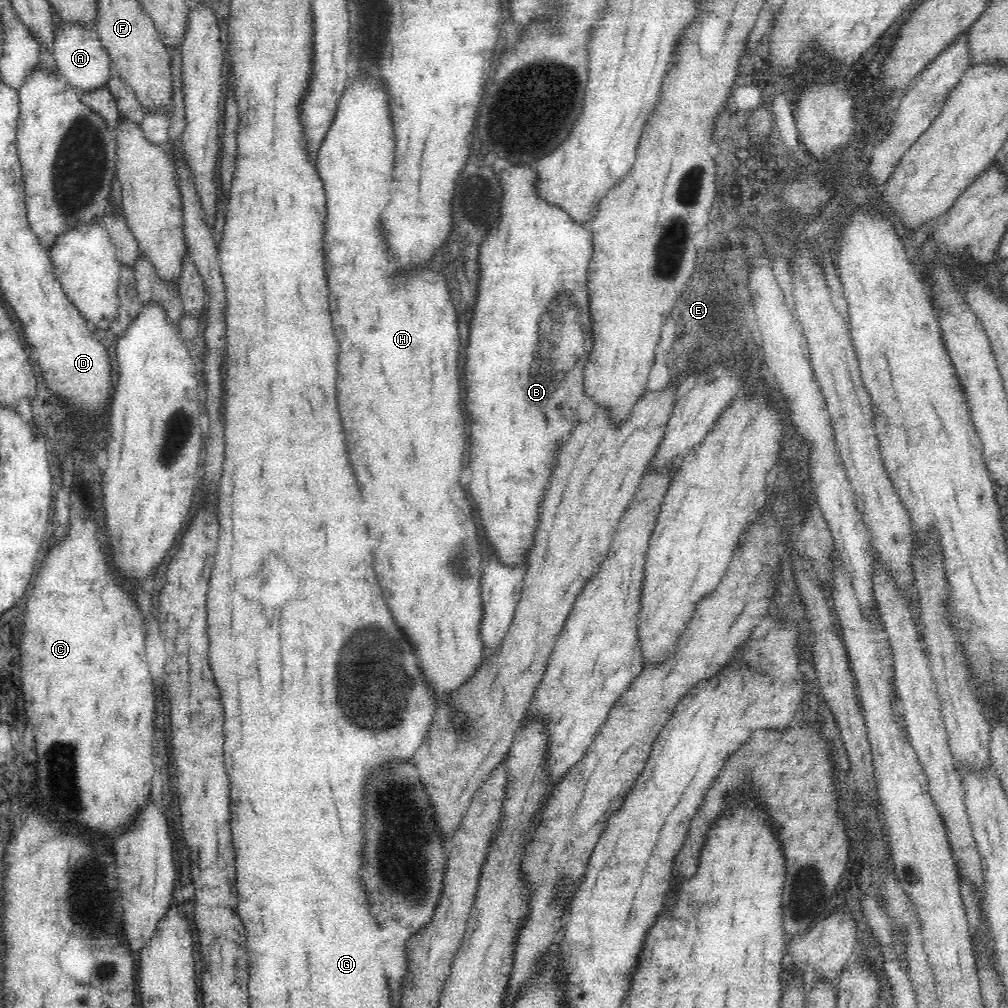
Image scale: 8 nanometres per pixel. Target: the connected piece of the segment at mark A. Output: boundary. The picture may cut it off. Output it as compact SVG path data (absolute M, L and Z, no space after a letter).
M60 19L54 25L54 50L53 56L57 64L57 70L64 75L64 78L72 83L76 91L88 94L96 88L106 86L111 76L112 60L106 49L102 46L99 37L92 36L92 27L84 24L76 24Z

